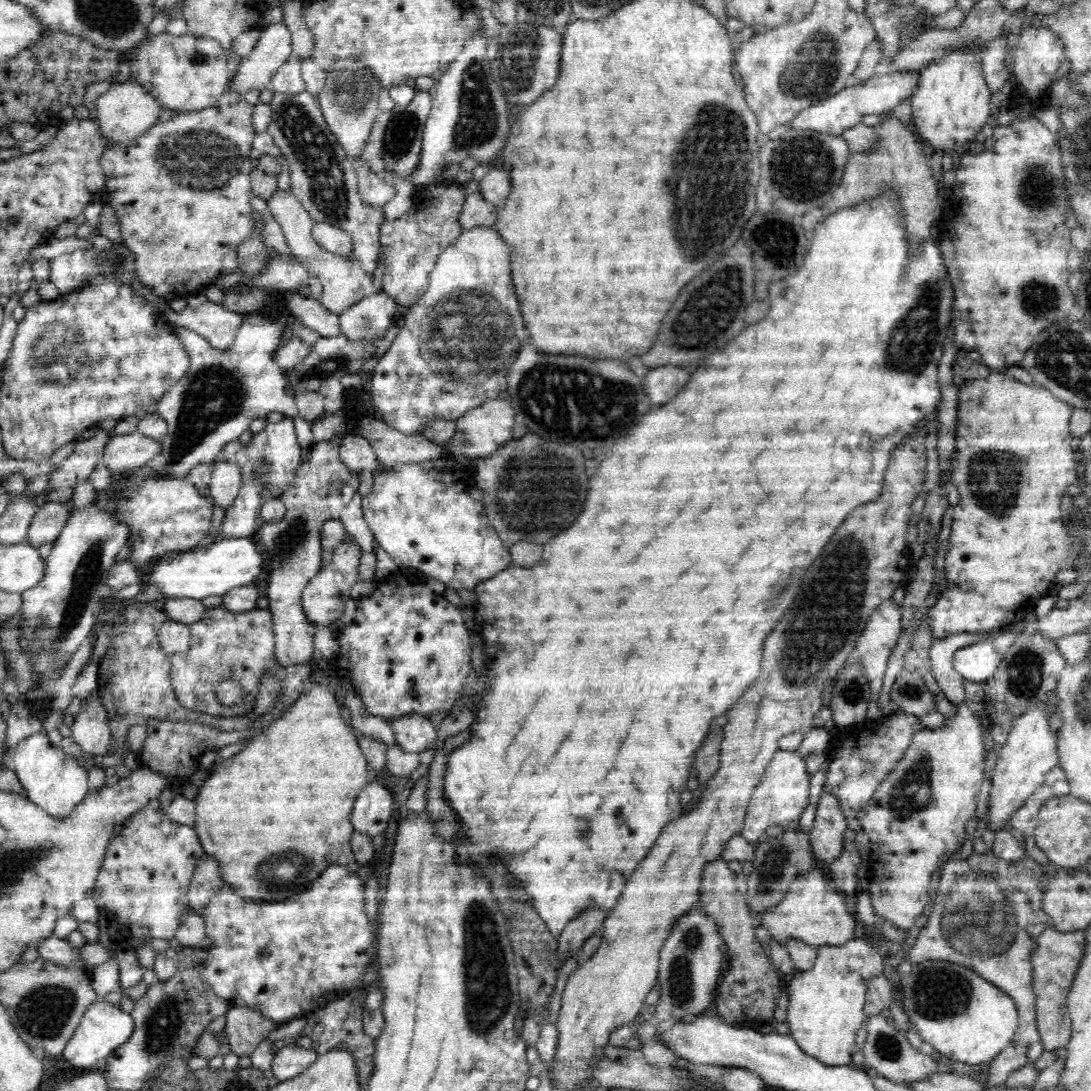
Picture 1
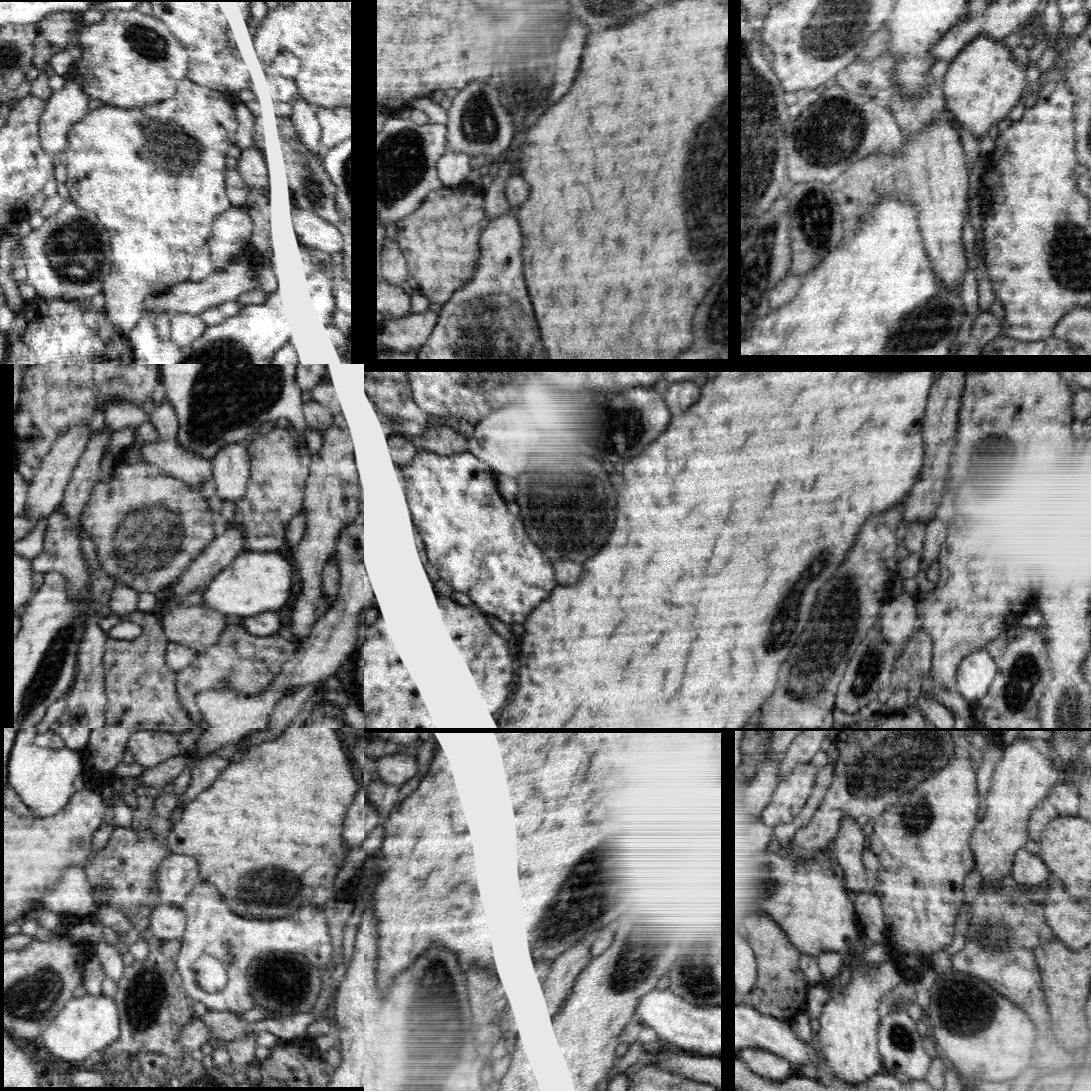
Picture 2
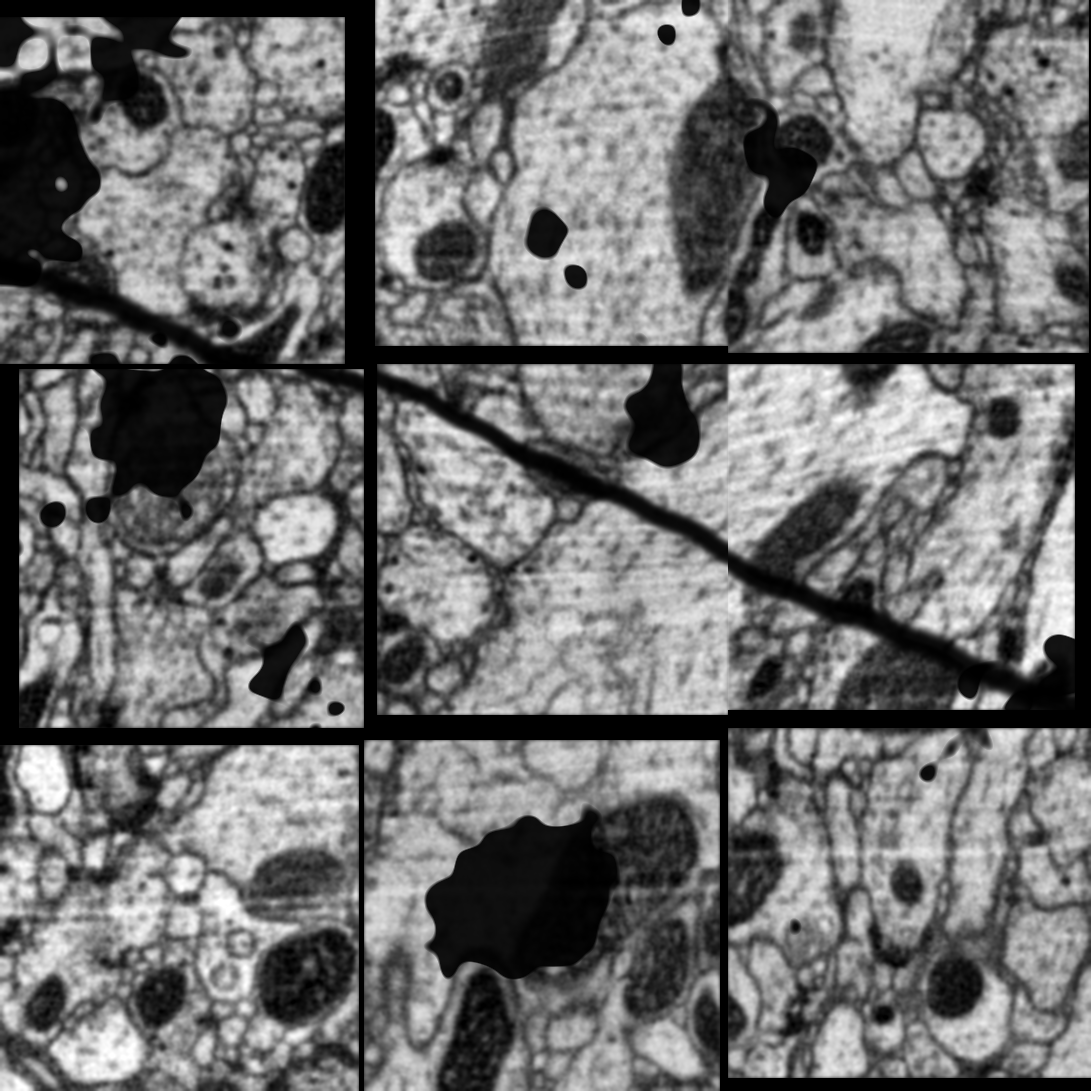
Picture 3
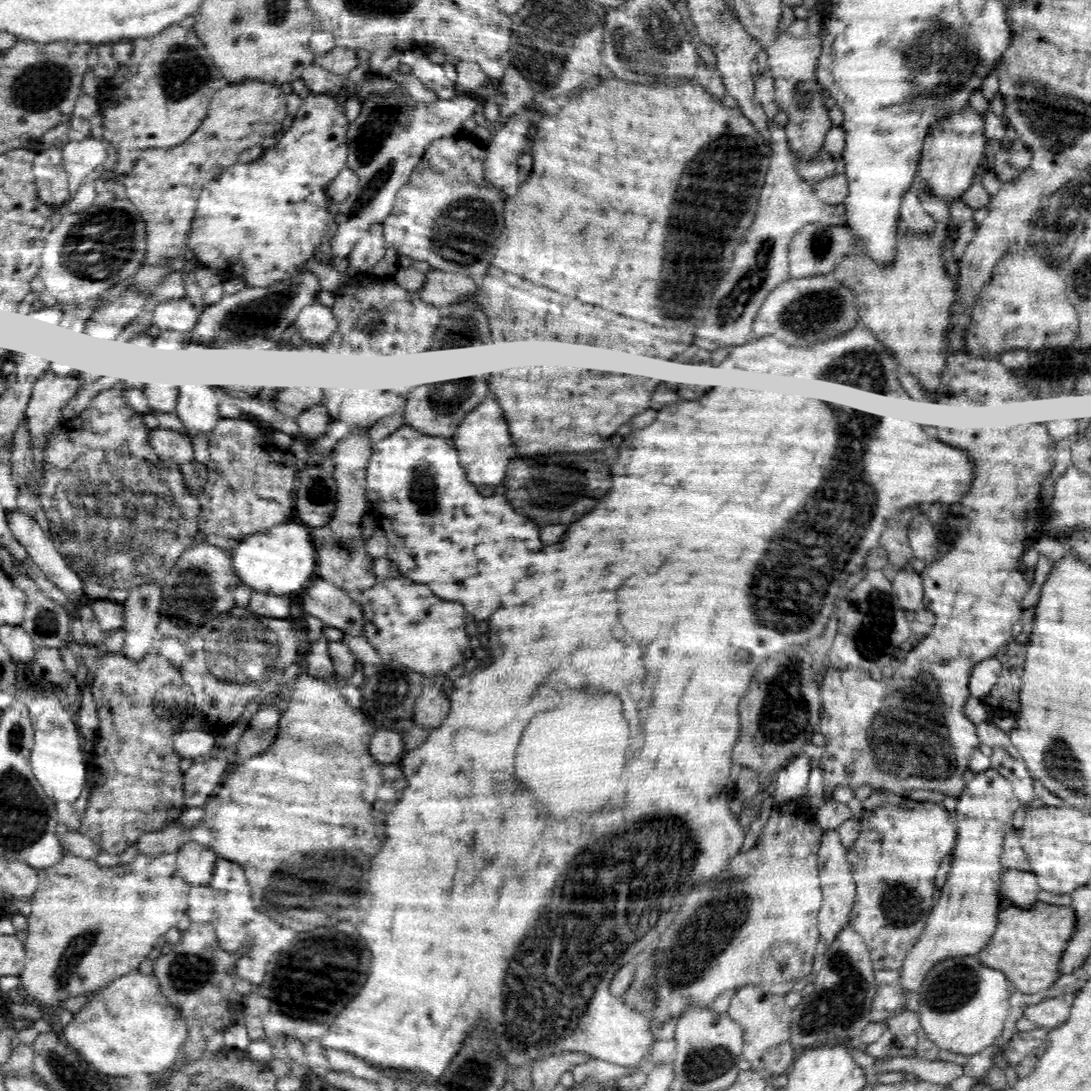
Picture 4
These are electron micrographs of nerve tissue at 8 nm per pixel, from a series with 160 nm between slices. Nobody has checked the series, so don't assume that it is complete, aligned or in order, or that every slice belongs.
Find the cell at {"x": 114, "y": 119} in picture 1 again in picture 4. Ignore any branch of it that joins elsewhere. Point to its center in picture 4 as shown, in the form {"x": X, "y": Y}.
{"x": 82, "y": 157}

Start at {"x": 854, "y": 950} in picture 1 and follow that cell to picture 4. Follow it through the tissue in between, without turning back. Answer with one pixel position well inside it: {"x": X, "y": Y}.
{"x": 821, "y": 1084}

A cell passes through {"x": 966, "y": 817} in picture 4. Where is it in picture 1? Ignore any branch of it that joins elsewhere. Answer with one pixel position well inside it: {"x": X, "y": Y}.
{"x": 1032, "y": 751}

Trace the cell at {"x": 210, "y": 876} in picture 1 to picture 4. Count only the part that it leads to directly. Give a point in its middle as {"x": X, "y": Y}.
{"x": 197, "y": 864}

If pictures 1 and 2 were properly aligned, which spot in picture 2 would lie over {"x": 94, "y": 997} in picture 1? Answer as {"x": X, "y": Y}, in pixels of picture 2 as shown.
{"x": 70, "y": 993}

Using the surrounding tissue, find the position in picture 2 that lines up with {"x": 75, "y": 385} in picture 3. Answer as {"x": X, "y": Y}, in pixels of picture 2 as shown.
{"x": 52, "y": 433}

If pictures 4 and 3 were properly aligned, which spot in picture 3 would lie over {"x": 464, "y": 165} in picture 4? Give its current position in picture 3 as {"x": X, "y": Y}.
{"x": 446, "y": 176}

